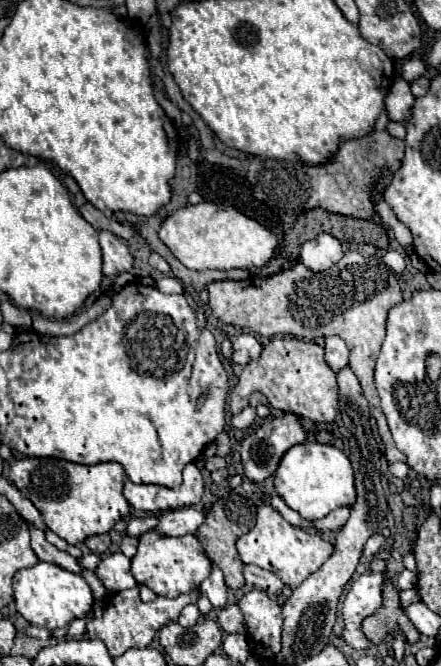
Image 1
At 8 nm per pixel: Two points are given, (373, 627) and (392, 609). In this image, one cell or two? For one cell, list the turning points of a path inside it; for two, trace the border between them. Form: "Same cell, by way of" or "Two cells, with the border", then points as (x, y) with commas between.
Same cell, by way of (382, 618)

